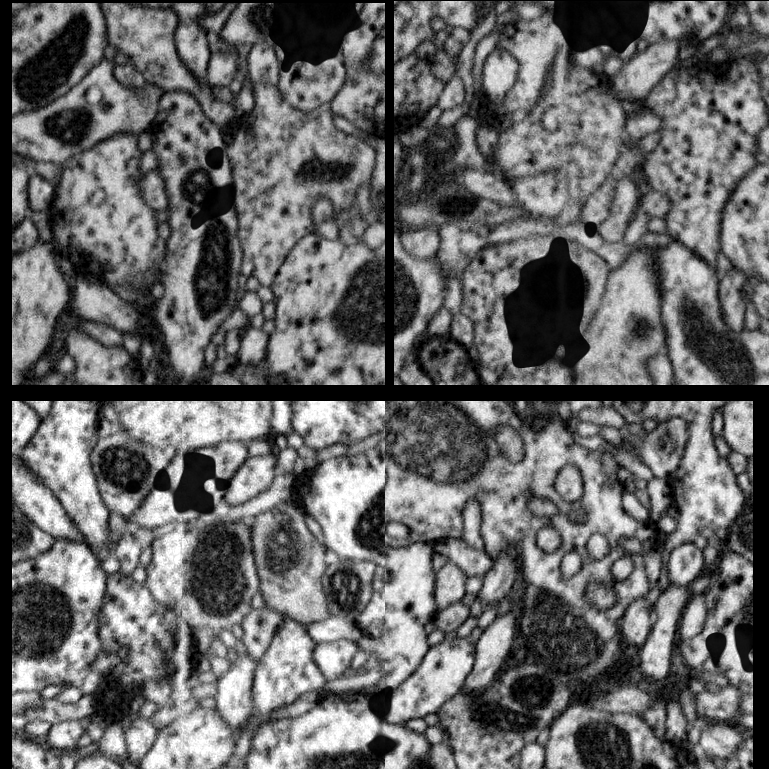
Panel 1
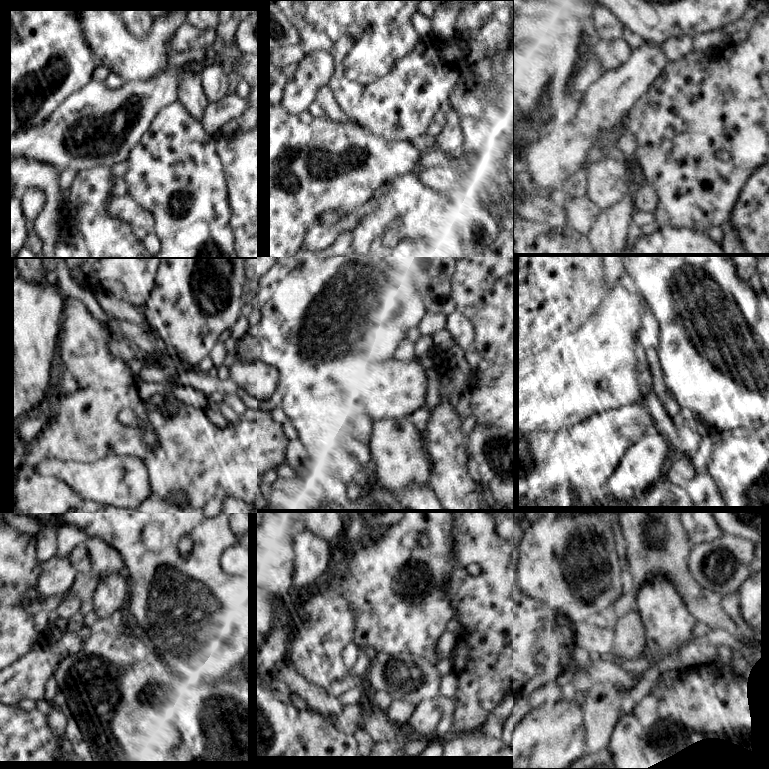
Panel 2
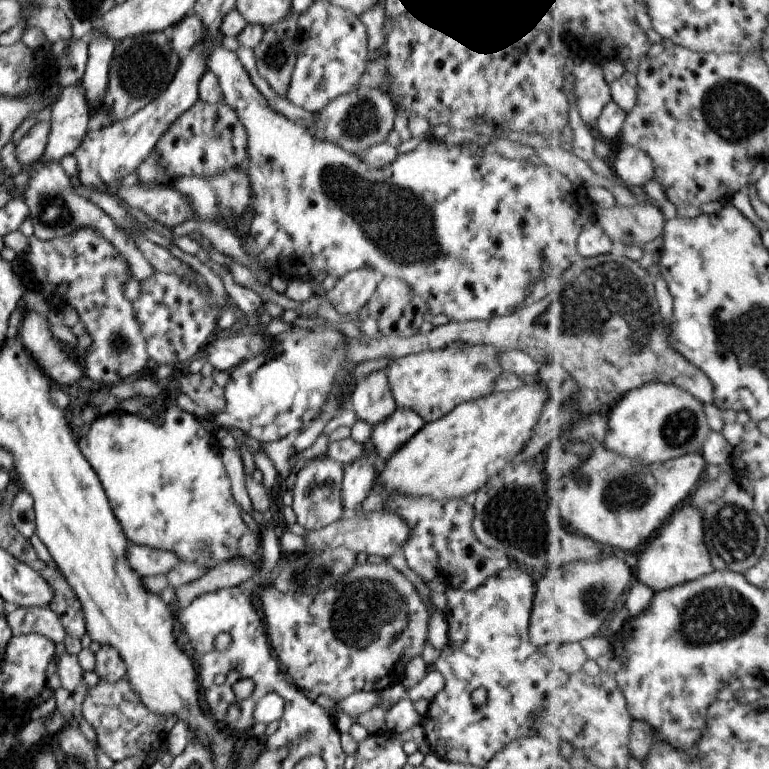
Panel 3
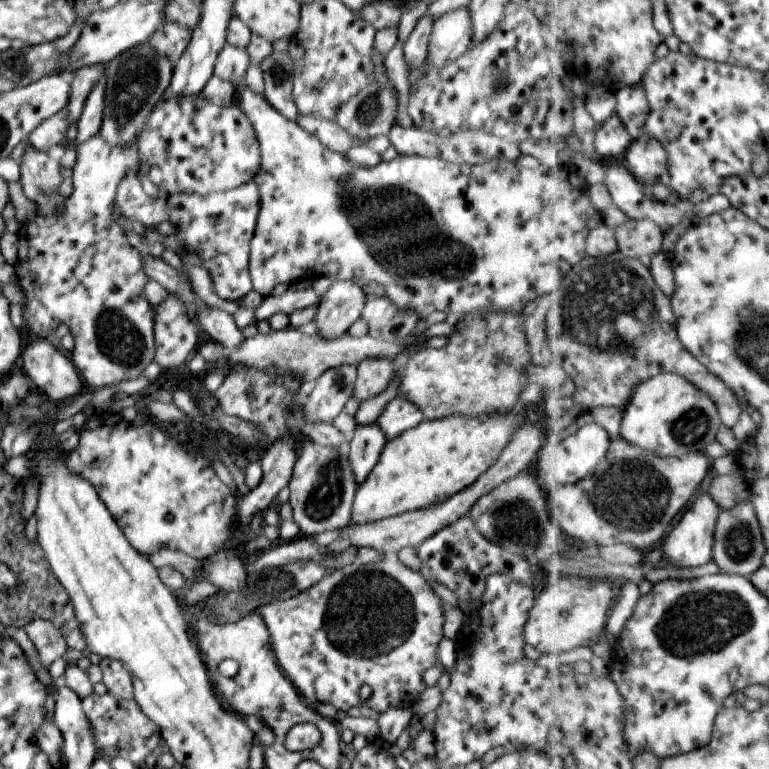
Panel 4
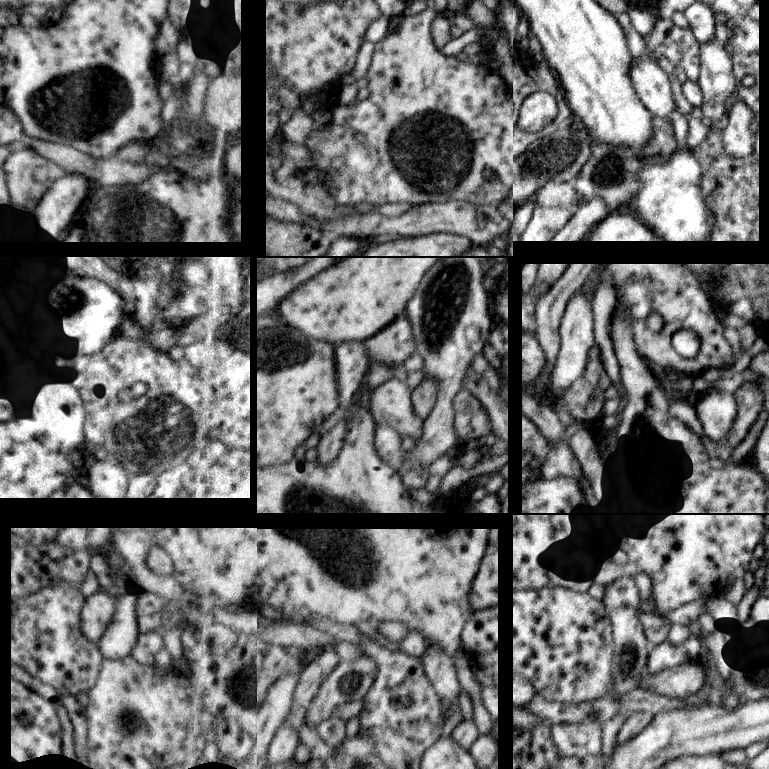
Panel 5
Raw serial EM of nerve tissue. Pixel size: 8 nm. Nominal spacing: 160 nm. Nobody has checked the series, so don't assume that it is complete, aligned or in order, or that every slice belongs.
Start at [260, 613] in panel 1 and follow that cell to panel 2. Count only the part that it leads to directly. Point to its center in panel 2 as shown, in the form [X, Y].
[631, 644]

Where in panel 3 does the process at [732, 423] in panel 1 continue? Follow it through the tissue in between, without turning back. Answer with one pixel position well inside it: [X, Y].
[432, 383]

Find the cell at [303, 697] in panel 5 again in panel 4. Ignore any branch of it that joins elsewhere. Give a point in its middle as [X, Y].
[450, 36]

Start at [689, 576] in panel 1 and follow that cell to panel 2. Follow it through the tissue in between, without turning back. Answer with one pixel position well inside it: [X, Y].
[323, 518]

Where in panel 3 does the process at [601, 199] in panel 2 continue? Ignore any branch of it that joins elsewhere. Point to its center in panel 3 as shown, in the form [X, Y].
[638, 169]

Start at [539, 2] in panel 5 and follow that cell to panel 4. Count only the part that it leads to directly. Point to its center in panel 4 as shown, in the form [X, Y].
[125, 613]

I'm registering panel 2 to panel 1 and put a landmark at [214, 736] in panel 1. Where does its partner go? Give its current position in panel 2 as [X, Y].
[582, 714]

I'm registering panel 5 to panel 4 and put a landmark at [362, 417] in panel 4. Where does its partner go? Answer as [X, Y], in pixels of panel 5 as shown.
[405, 355]

